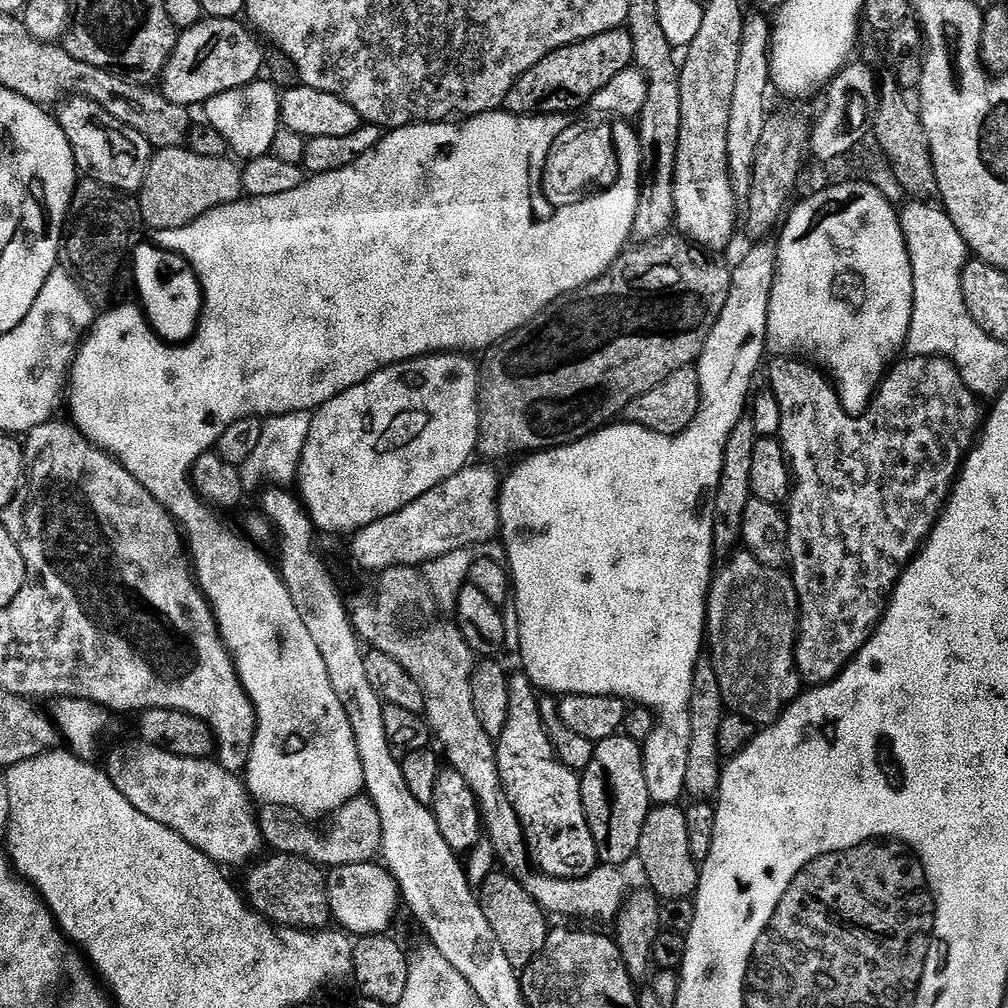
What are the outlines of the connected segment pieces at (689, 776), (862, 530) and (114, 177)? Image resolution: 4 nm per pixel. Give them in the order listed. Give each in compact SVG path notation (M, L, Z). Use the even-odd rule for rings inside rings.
M701 659L696 666L696 673L692 679L692 701L688 707L688 713L690 714L692 737L686 762L684 790L689 797L692 795L696 800L710 799L711 801L720 790L722 757L718 746L718 734L726 715L726 705L720 693L716 672L712 669L711 659Z
M912 356L905 359L904 361L901 359L880 381L880 387L876 389L868 411L863 412L861 416L853 417L839 406L824 408L824 400L835 401L838 393L819 367L800 358L776 358L776 361L768 368L768 380L772 383L770 391L776 396L781 412L778 440L783 447L787 463L790 465L791 475L794 477L794 487L787 501L789 513L787 512L786 516L788 530L786 551L792 559L790 580L795 587L798 601L796 670L800 673L801 681L808 686L819 686L835 680L876 631L880 621L884 619L890 593L895 588L897 580L900 579L901 572L924 547L925 540L935 528L936 521L939 520L945 504L951 497L961 467L982 432L981 401L965 387L963 380L957 375L956 365L938 356Z
M71 95L63 97L57 107L62 110L62 118L57 122L67 142L71 146L72 156L75 158L77 169L84 175L88 175L91 181L110 190L124 190L137 193L144 177L145 167L140 164L136 156L136 148L131 140L124 136L123 131L110 132L94 122L94 118L102 118L103 112L91 100L83 96ZM70 97L74 104L70 104Z

